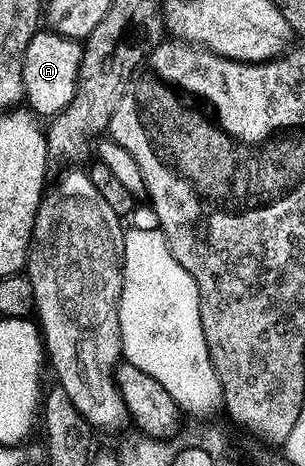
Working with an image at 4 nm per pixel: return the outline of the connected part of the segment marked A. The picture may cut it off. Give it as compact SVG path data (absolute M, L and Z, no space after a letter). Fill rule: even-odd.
M56 30L48 31L37 32L26 42L25 57L20 57L19 69L25 87L24 99L30 104L28 107L38 117L52 118L71 103L77 92L79 73L83 68L83 48L76 39L62 36Z

